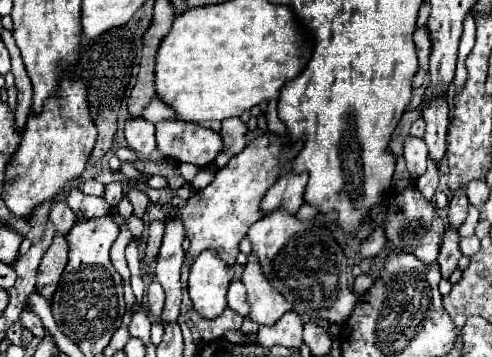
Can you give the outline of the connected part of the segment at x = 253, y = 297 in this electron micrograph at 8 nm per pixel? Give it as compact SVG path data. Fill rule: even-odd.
M248 258L242 282L248 294L248 304L250 304L248 318L252 322L260 326L272 326L286 312L292 310L292 304L286 302L284 296L278 294L270 284L266 284L266 278L262 278L262 270L258 270L258 262L254 262L254 258Z

